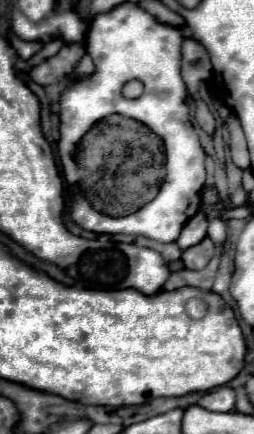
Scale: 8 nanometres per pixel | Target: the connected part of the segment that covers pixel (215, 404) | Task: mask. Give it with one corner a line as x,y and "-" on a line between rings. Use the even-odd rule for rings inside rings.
222,386
222,388
218,388
218,390
212,392
212,394
204,394
204,396
198,400
198,404
200,404
202,408
214,410
214,412
232,412
232,410
234,410
234,398
236,398
234,390

